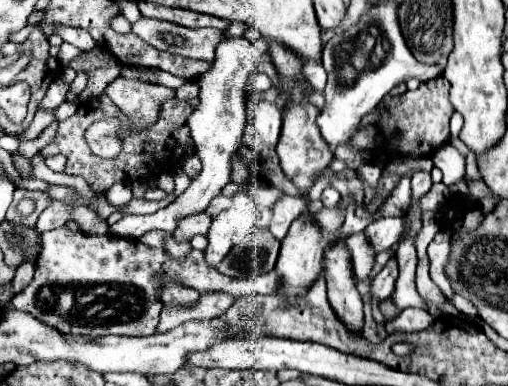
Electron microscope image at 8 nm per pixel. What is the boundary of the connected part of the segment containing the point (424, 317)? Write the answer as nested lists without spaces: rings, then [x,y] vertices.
[[[409,307],[409,309],[403,309],[399,317],[389,321],[385,328],[388,334],[399,331],[412,333],[428,329],[431,323],[433,323],[433,317],[425,309]]]

